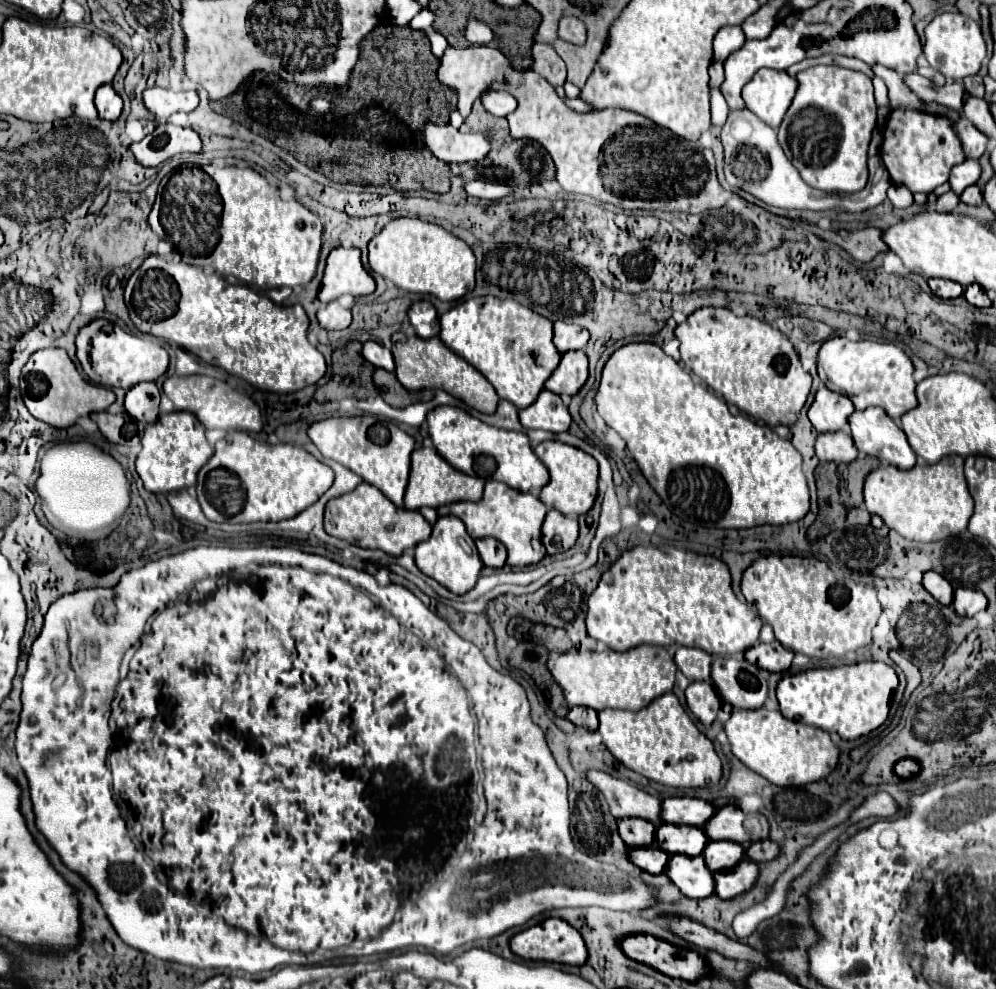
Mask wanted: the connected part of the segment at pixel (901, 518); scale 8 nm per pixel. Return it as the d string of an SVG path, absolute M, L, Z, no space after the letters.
M948 456L932 466L916 464L912 470L882 466L872 470L864 484L864 502L870 514L878 514L886 526L906 540L938 542L968 528L974 500L964 480L964 458Z

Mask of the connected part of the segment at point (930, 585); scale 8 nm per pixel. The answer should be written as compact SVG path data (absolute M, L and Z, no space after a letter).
M924 572L922 584L940 604L952 604L952 586L938 572Z

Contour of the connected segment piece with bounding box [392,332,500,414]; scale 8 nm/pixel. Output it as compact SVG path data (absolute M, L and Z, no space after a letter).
M396 332L392 336L392 354L394 354L394 362L396 362L396 376L400 380L400 384L408 390L420 390L422 386L414 386L414 384L428 384L432 390L446 390L448 394L464 400L468 406L492 414L496 412L496 404L500 402L500 396L496 394L494 386L474 368L470 366L464 358L460 358L458 354L454 354L452 350L448 350L440 338L418 338L418 336L406 336L402 332Z

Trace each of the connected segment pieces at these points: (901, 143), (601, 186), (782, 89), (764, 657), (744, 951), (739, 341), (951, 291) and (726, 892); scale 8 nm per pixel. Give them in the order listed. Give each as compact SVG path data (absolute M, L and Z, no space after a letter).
M894 110L884 130L882 160L894 184L906 186L912 194L930 194L936 186L948 182L952 166L964 160L964 152L946 118L916 110Z
M448 48L440 60L438 80L458 92L457 110L464 118L471 113L475 100L485 89L510 92L518 100L516 112L506 116L510 134L514 138L532 138L540 142L556 164L558 184L566 184L566 180L580 182L572 184L574 194L586 194L618 208L680 210L690 214L722 208L732 196L716 178L712 150L702 148L698 142L688 142L630 110L604 108L588 114L572 112L548 80L532 70L516 72L508 58L496 48Z
M760 68L744 86L742 98L746 108L772 128L778 128L796 94L796 78L784 70Z
M772 642L772 644L756 644L750 650L746 650L746 660L756 664L762 670L768 672L784 672L790 668L794 658L794 652L784 648L780 642Z
M680 916L672 918L672 932L676 932L680 938L688 940L690 944L694 944L698 948L720 952L726 958L746 960L746 962L752 962L754 966L762 966L762 968L776 968L776 964L768 964L768 956L764 956L764 952L756 952L756 950L748 948L746 944L732 940L716 930L710 930L690 918L680 918Z
M700 308L690 314L684 324L676 326L676 338L680 340L682 362L710 388L720 392L718 396L722 396L724 402L738 406L754 418L762 418L768 426L792 426L798 420L812 388L812 376L804 372L794 346L780 330L754 316L736 316L726 308Z
M930 278L928 280L928 286L930 290L940 296L940 298L956 298L964 292L964 288L958 284L958 282L952 282L952 280L940 280L940 278Z
M742 860L736 868L728 872L716 872L716 890L714 894L720 898L736 898L754 888L758 880L758 864L754 860Z

